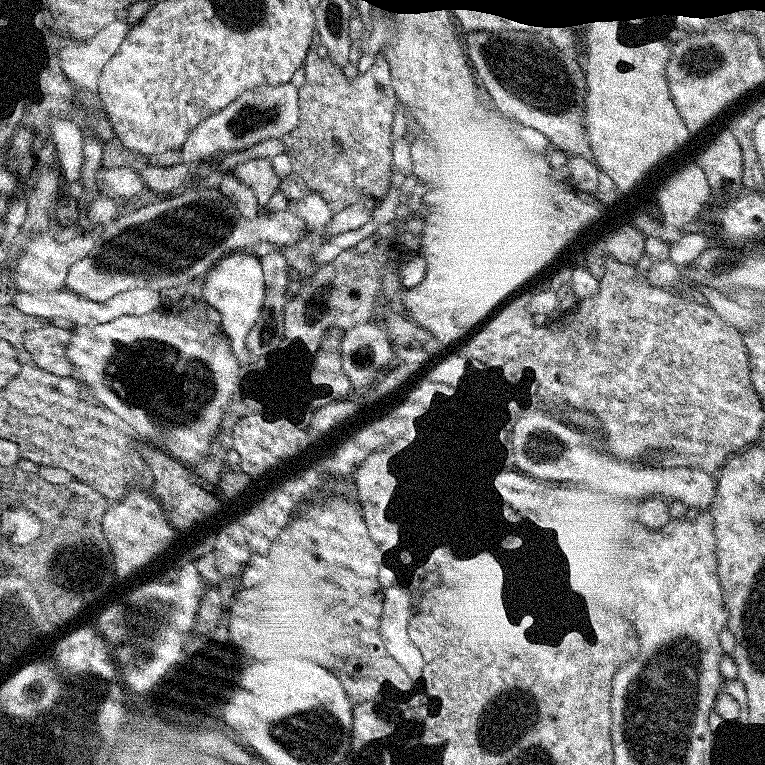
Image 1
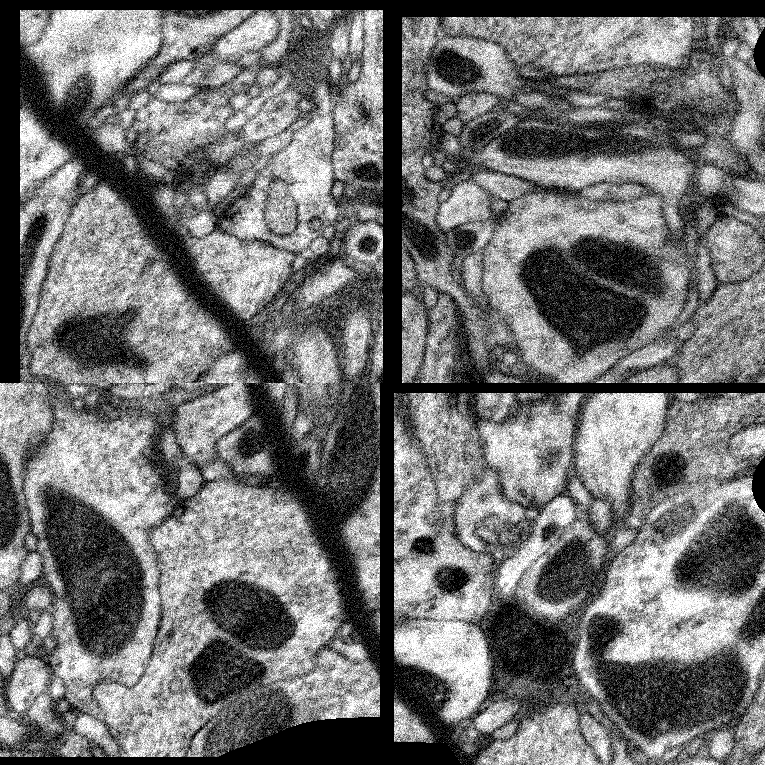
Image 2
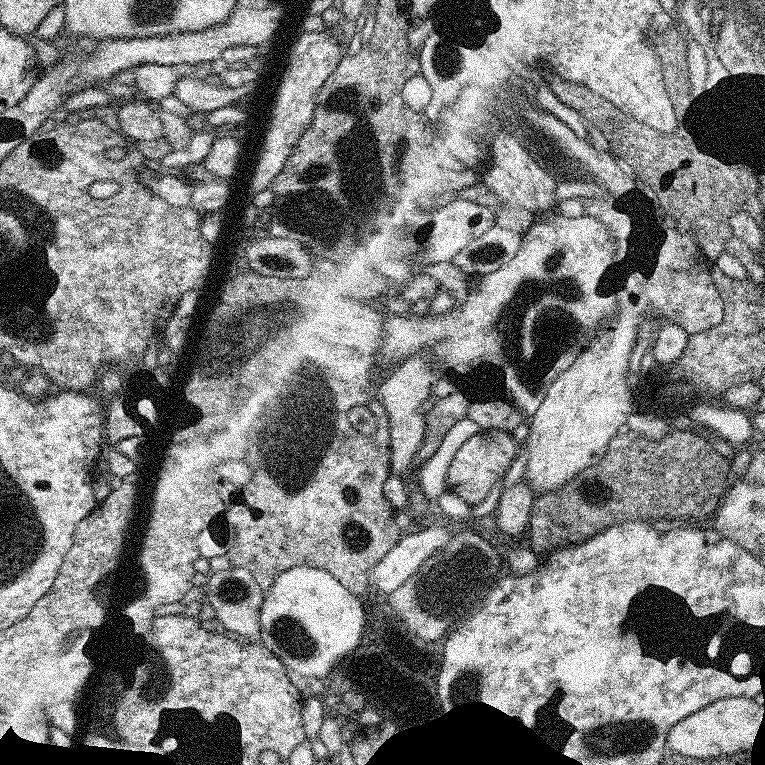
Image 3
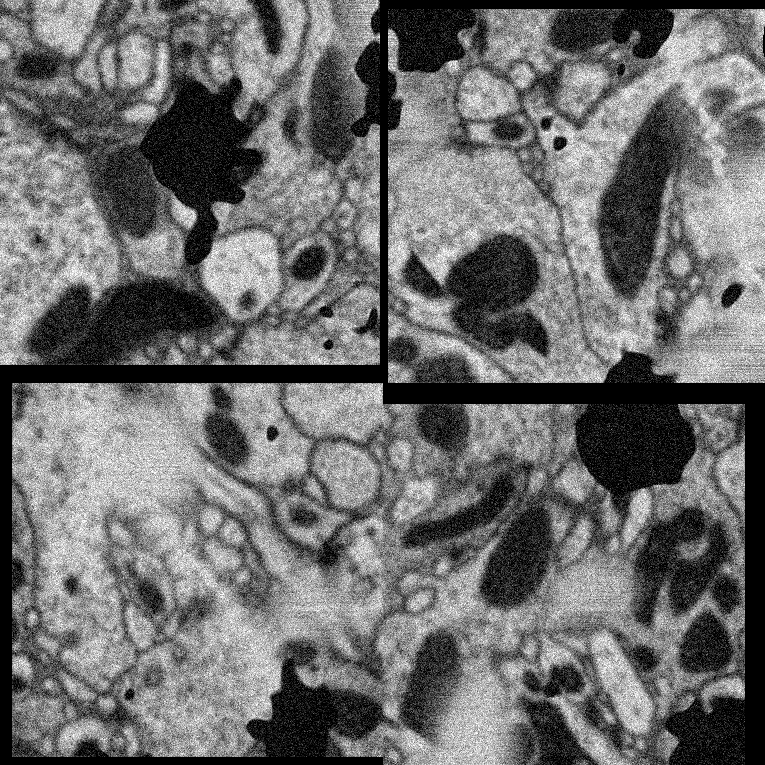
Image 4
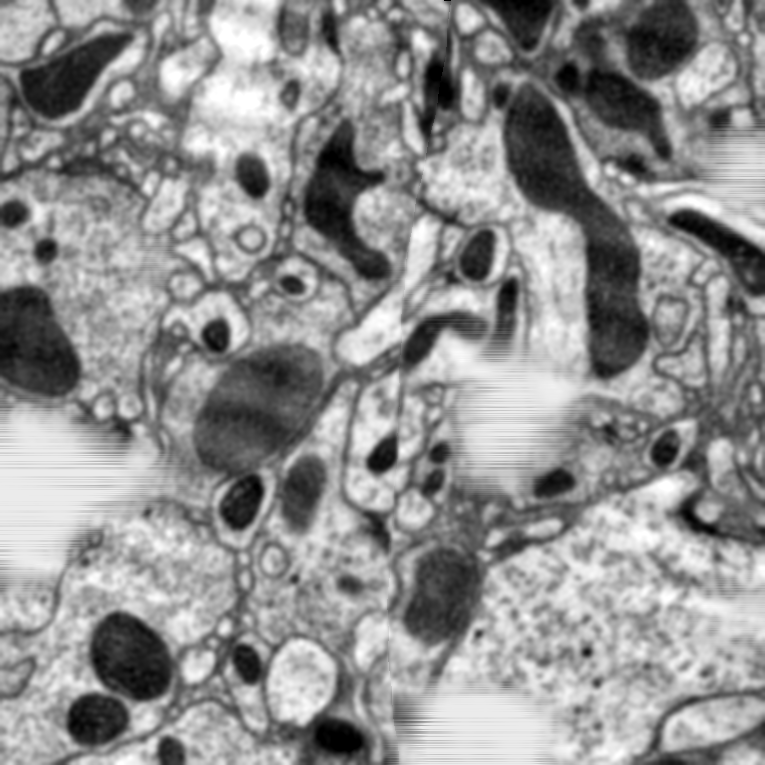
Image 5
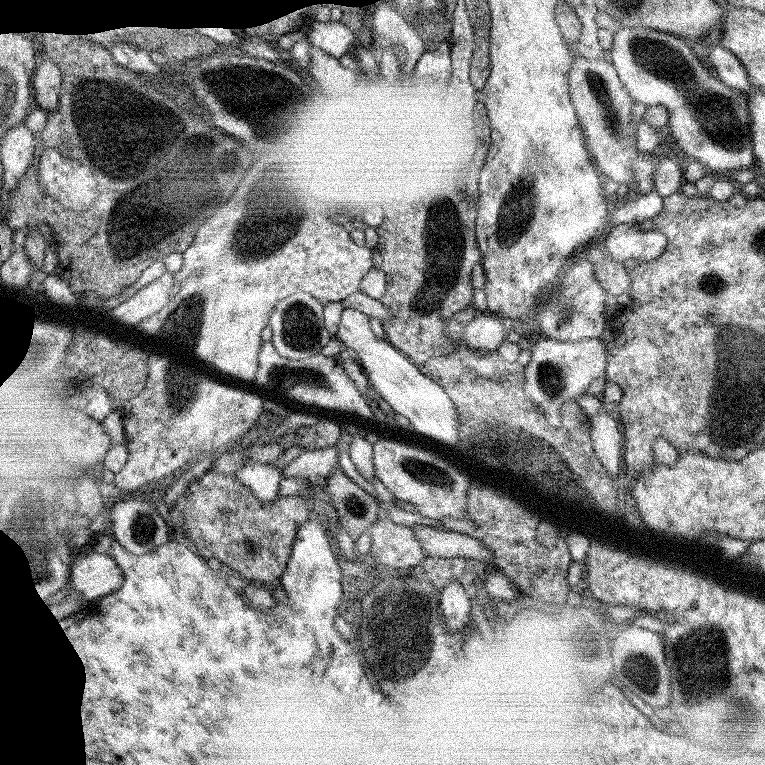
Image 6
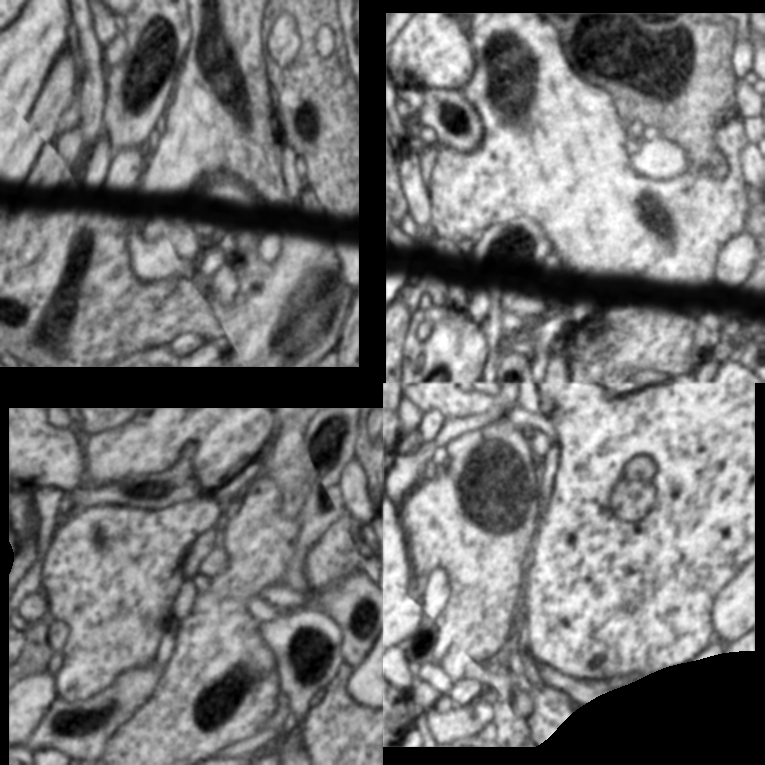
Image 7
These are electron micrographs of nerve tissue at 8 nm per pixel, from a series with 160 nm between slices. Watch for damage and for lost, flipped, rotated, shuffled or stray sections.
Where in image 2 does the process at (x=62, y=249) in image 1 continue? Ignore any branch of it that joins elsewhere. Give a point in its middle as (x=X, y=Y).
(x=752, y=91)

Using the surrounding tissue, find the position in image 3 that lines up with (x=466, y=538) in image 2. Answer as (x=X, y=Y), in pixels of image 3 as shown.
(x=380, y=509)

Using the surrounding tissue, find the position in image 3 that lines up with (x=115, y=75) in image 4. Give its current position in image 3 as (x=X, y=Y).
(x=499, y=471)

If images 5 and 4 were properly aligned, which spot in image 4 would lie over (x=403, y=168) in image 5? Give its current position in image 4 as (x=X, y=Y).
(x=644, y=554)

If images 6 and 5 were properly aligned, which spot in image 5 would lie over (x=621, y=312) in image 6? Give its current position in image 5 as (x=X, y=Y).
(x=147, y=265)

